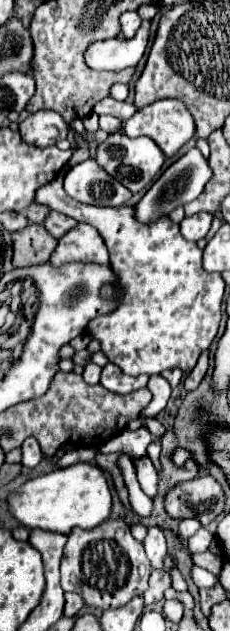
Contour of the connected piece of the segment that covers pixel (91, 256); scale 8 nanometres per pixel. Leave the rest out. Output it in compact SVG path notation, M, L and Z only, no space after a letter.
M77 224L73 230L69 230L57 244L53 256L53 266L61 266L67 262L99 262L107 264L109 254L107 246L97 232L97 228L89 224Z

